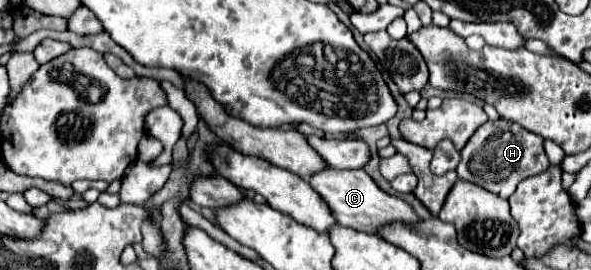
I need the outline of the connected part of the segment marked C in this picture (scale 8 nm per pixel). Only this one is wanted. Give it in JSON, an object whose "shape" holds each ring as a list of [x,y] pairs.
{"shape":[[[326,167],[326,171],[318,171],[318,175],[312,175],[308,179],[308,183],[322,197],[322,201],[328,205],[334,219],[344,227],[352,227],[356,231],[366,231],[366,233],[376,233],[376,229],[384,223],[418,221],[418,215],[414,213],[414,209],[406,201],[384,193],[364,169],[338,171],[338,169]]]}

